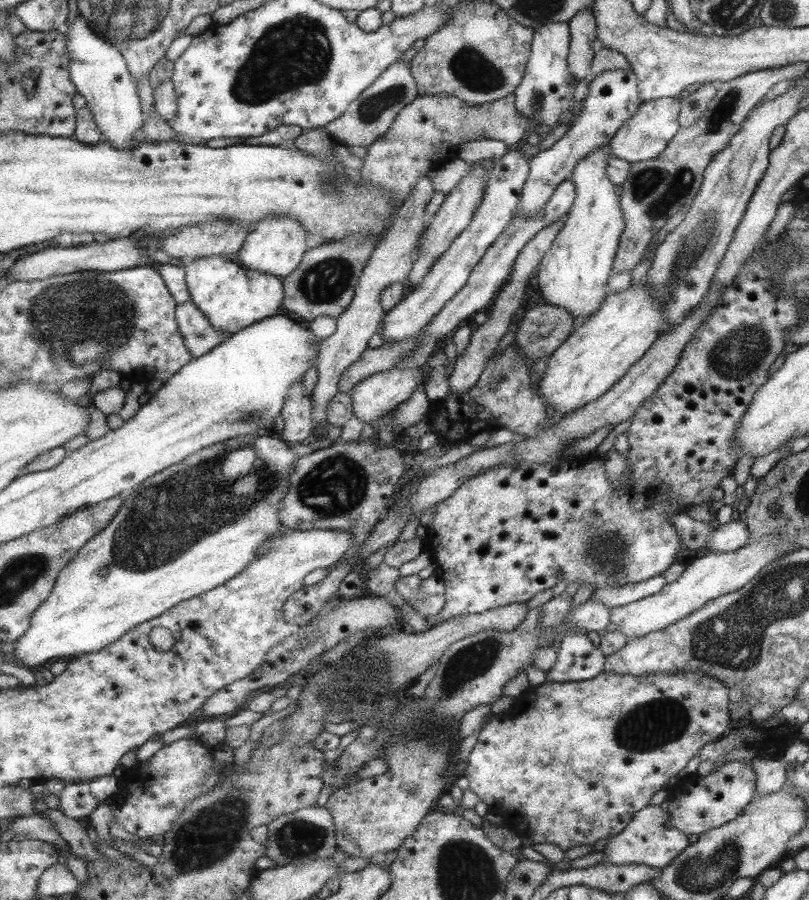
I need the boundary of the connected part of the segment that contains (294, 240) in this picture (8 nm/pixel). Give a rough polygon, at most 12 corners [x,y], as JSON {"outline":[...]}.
{"outline":[[268,216],[238,254],[248,268],[284,279],[307,254],[296,217]]}

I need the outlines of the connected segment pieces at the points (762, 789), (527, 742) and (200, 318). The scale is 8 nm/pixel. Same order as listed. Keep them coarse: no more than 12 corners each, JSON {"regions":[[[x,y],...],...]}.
{"regions":[[[753,757],[755,795],[778,791],[787,780],[781,758]],[[703,672],[529,686],[464,783],[533,843],[623,831],[729,729]],[[192,300],[177,305],[176,319],[194,357],[227,338]]]}

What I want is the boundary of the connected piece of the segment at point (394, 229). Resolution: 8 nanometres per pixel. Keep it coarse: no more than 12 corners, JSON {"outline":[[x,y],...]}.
{"outline":[[431,171],[377,244],[335,333],[320,343],[313,427],[387,313],[382,292],[410,278]]}

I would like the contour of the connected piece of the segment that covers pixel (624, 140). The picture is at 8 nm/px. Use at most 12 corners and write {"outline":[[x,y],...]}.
{"outline":[[680,101],[642,102],[608,142],[629,163],[655,158],[680,127]]}

